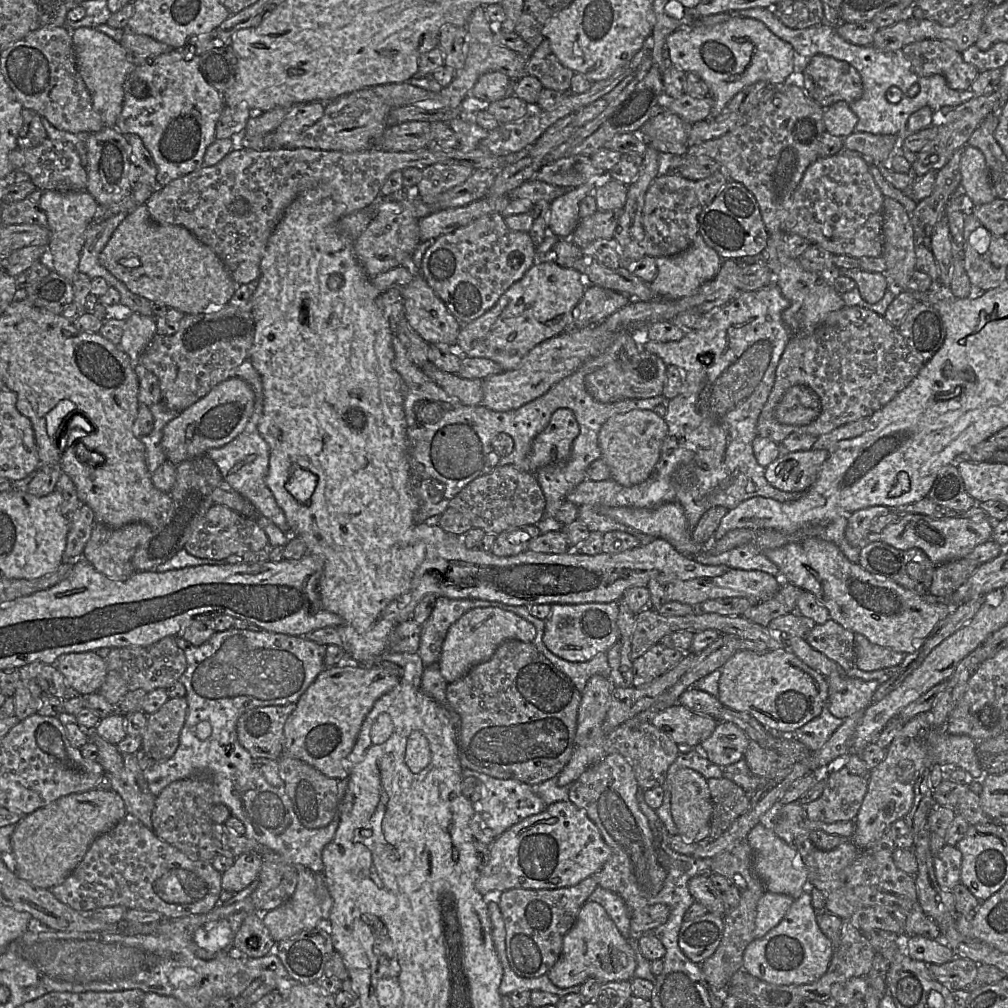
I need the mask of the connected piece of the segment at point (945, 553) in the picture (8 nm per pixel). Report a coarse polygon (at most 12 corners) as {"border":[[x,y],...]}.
{"border":[[902,514],[867,542],[920,549],[934,565],[965,558],[994,522]]}

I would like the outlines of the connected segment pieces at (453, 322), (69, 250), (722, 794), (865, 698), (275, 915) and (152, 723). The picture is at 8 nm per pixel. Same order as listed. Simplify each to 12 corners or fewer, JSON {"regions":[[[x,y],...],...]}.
{"regions":[[[419,274],[404,317],[428,344],[455,347],[461,324]],[[45,190],[53,271],[72,281],[98,203],[87,190]],[[724,777],[707,782],[709,838],[747,810],[750,795]],[[842,670],[826,680],[828,709],[843,720],[865,710],[880,685]],[[299,866],[292,897],[260,913],[276,943],[318,927],[315,873]],[[186,697],[169,698],[148,715],[142,752],[155,761],[179,746]]]}

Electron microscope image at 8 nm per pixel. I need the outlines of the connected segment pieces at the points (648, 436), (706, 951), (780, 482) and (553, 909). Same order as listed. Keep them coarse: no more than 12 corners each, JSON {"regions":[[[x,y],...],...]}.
{"regions":[[[632,410],[600,428],[611,480],[647,480],[668,425],[654,410]],[[724,917],[685,920],[679,947],[701,965],[719,947]],[[797,451],[765,467],[785,492],[805,492],[830,456]],[[597,886],[497,893],[508,962],[537,978]]]}

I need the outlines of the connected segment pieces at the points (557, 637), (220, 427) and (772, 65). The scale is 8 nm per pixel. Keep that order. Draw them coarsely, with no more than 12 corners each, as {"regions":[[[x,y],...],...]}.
{"regions":[[[618,602],[552,604],[543,642],[587,662],[618,637]],[[232,376],[163,428],[179,463],[236,438],[254,392]],[[733,16],[667,37],[671,64],[708,85],[712,116],[744,88],[781,85],[795,51]]]}

